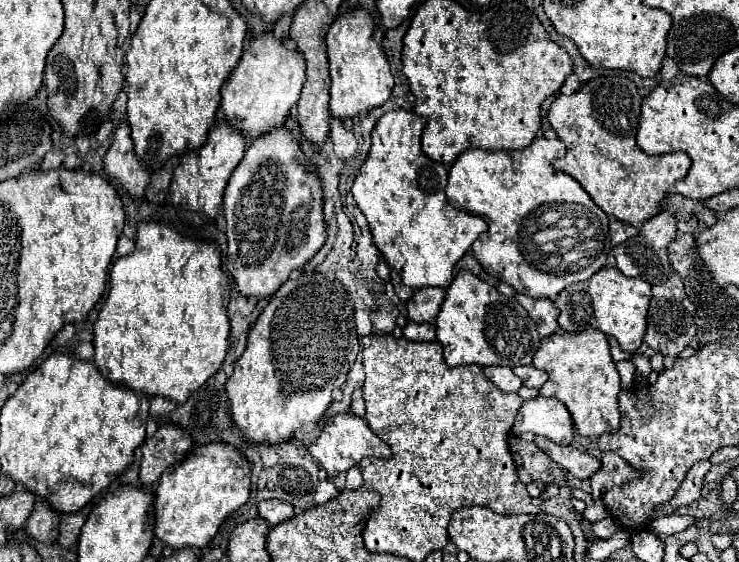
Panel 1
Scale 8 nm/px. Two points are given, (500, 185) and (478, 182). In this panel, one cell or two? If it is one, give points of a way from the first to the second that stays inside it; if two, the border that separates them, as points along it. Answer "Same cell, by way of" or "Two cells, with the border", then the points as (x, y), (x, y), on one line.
Same cell, by way of (489, 184)

